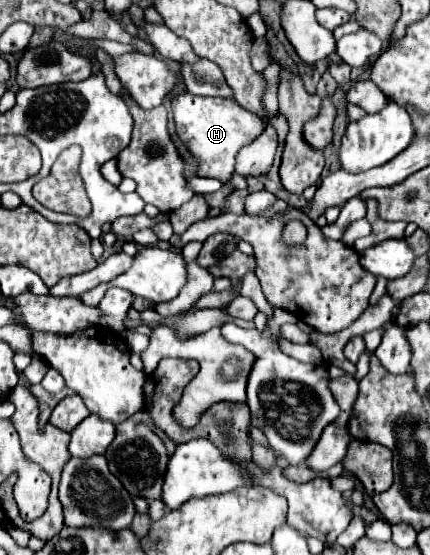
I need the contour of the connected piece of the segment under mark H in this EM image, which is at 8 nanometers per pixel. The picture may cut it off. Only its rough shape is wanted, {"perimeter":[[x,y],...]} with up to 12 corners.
{"perimeter":[[173,95],[197,175],[227,182],[265,129],[231,97]]}

